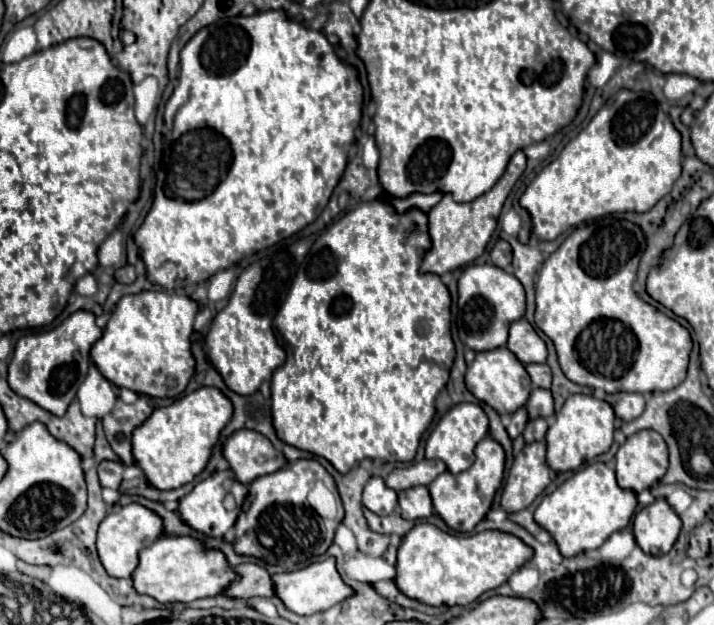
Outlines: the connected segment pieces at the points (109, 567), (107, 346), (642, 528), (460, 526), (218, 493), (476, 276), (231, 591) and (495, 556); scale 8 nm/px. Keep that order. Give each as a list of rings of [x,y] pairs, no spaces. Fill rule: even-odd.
[[[133,502],[133,504],[127,504],[123,508],[119,508],[119,510],[111,510],[107,514],[107,518],[101,522],[99,534],[97,534],[99,558],[101,558],[107,574],[115,576],[115,578],[129,578],[131,572],[139,564],[141,548],[151,546],[161,534],[163,534],[161,516],[155,514],[153,510],[141,506],[141,504]]]
[[[147,290],[123,296],[105,326],[103,338],[93,344],[91,358],[99,372],[103,372],[103,376],[107,376],[107,380],[119,388],[129,388],[137,394],[153,398],[173,398],[187,388],[191,376],[195,374],[191,334],[197,312],[199,304],[187,294]],[[169,374],[177,376],[179,380],[177,388],[173,390],[169,390],[165,384]]]
[[[657,498],[635,514],[633,534],[645,554],[667,554],[681,532],[681,518],[665,498]]]
[[[487,436],[477,444],[475,456],[477,460],[469,470],[459,474],[451,474],[447,470],[439,474],[429,486],[435,512],[447,522],[447,526],[451,526],[457,532],[471,532],[485,518],[505,472],[505,450],[493,436]]]
[[[231,470],[213,472],[209,478],[201,480],[185,498],[181,498],[181,502],[179,502],[179,514],[181,514],[183,522],[187,522],[193,530],[203,532],[205,536],[211,536],[211,538],[223,538],[227,534],[227,530],[235,524],[239,508],[241,508],[243,500],[247,498],[247,492],[249,492],[249,488],[243,486],[243,496],[241,496],[241,486],[235,482],[235,474]],[[229,494],[235,496],[235,502],[237,502],[235,510],[227,510],[223,506],[223,502],[225,502],[225,498]]]
[[[491,262],[481,266],[471,264],[459,278],[457,304],[459,304],[457,326],[461,342],[475,352],[493,350],[507,344],[509,324],[525,316],[525,290],[513,274],[507,274],[505,270],[501,270]]]
[[[239,564],[235,572],[241,576],[237,582],[233,582],[223,594],[233,598],[251,598],[251,596],[273,596],[275,584],[271,580],[271,574],[259,566],[259,564]]]
[[[419,522],[405,534],[405,538],[399,546],[395,582],[403,594],[407,594],[409,598],[415,598],[419,602],[425,602],[429,606],[457,606],[457,604],[465,606],[465,604],[475,602],[483,592],[493,590],[493,588],[501,586],[503,582],[507,582],[515,570],[519,570],[525,562],[531,560],[531,556],[533,556],[531,548],[527,548],[527,544],[523,544],[523,540],[519,540],[517,536],[511,536],[507,532],[483,530],[477,534],[453,536],[429,522]]]

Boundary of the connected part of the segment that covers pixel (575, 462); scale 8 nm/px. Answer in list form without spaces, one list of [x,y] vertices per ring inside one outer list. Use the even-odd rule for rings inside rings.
[[[573,394],[565,400],[563,408],[555,414],[553,424],[547,430],[547,464],[555,472],[577,470],[595,456],[607,452],[613,444],[615,412],[611,404],[587,394]]]

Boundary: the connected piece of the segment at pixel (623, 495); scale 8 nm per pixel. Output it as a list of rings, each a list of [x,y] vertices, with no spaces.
[[[605,462],[589,464],[565,480],[555,492],[547,494],[535,510],[535,520],[557,542],[563,556],[575,556],[587,550],[597,550],[613,532],[623,530],[637,508],[635,492],[619,488],[615,470]]]

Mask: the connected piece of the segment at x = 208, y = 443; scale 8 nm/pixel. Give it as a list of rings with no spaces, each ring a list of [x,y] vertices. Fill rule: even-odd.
[[[213,386],[197,388],[195,392],[175,400],[171,406],[157,408],[149,420],[145,420],[133,432],[133,456],[143,468],[151,486],[159,490],[173,490],[191,482],[209,462],[213,446],[219,440],[221,430],[233,418],[231,400]]]

